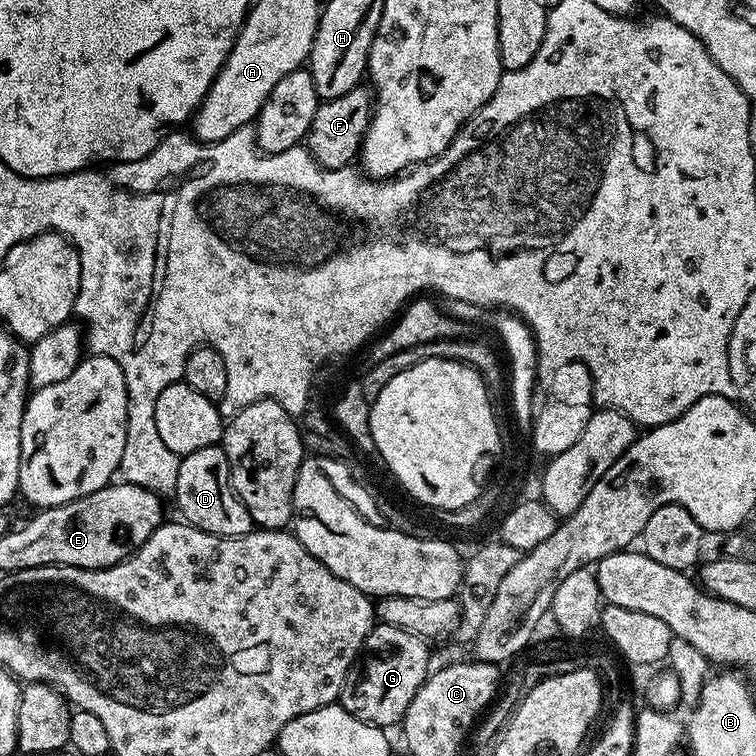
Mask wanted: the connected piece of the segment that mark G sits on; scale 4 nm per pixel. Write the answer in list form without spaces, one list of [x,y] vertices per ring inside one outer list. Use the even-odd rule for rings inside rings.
[[[377,623],[364,643],[369,660],[365,662],[357,680],[356,677],[350,678],[344,683],[338,701],[340,707],[354,714],[354,718],[373,724],[375,728],[388,730],[391,724],[399,725],[410,702],[414,702],[414,696],[430,674],[428,644],[425,637],[410,630],[398,630],[398,626]]]

